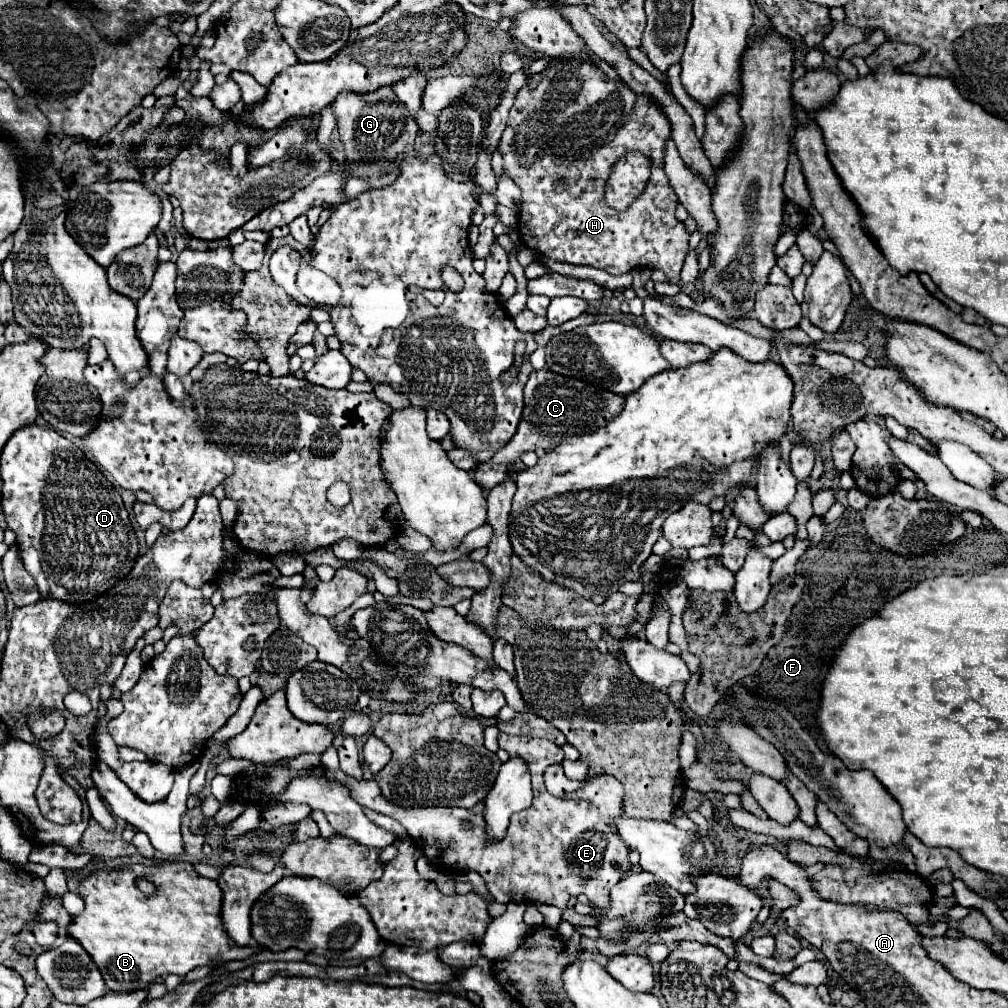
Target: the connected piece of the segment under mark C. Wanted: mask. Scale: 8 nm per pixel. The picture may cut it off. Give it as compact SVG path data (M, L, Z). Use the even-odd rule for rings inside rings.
M549 369L533 371L523 389L523 395L525 395L525 407L523 407L517 433L503 449L499 449L493 455L493 459L485 461L483 465L477 465L477 469L473 471L473 479L487 491L493 489L497 483L513 477L513 469L519 463L523 453L537 451L537 449L553 451L553 447L557 447L557 443L561 443L567 437L597 431L609 419L621 413L623 401L625 401L625 395L605 391L591 383L583 383L573 377L553 373Z

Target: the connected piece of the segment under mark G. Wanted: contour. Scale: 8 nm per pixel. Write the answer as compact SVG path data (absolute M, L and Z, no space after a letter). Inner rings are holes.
M389 87L377 89L369 95L345 93L333 101L333 111L337 119L339 139L343 143L349 163L371 163L379 159L393 159L399 153L407 155L415 151L415 141L419 127L407 107L393 95Z

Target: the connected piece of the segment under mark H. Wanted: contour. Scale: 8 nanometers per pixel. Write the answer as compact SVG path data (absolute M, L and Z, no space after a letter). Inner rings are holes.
M573 59L551 61L541 73L527 77L527 83L517 91L509 115L519 117L517 123L507 123L497 151L503 157L507 177L521 189L519 237L523 247L539 257L549 257L561 263L587 265L603 269L611 275L623 275L633 269L661 269L669 283L679 283L679 271L689 251L689 231L675 217L677 195L663 173L663 151L671 137L671 127L661 109L647 97L635 95L627 85L613 83L601 69ZM641 151L651 159L651 177L645 191L625 209L613 211L605 203L607 177L615 163L631 153Z

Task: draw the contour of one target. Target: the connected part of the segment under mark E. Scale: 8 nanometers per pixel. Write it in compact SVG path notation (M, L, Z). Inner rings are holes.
M507 733L499 735L499 747L505 749L507 753L511 753L513 757L523 757L529 763L529 771L533 777L533 805L521 813L511 815L511 823L509 829L505 833L505 839L493 843L487 839L485 833L485 819L483 815L471 815L467 809L459 809L459 807L415 807L415 809L403 809L403 807L395 807L389 801L385 801L385 797L381 795L381 789L377 787L375 781L357 781L353 779L353 783L349 783L351 795L355 801L363 803L365 807L371 807L377 813L385 813L389 817L393 817L395 821L399 821L409 837L415 841L415 845L421 849L421 853L435 863L441 871L443 865L453 867L457 873L465 873L467 869L477 871L489 893L495 897L497 903L547 903L547 905L555 905L561 911L569 909L569 905L573 903L573 899L577 899L579 895L589 895L593 899L593 903L597 903L597 911L607 911L609 909L609 891L611 887L621 879L621 873L625 869L629 869L629 849L623 845L623 841L617 835L617 845L613 845L615 841L615 825L613 825L613 817L607 817L607 811L595 809L597 805L609 805L611 807L611 789L613 785L609 783L601 783L601 787L607 789L599 789L601 799L595 795L595 801L591 799L559 799L547 793L547 789L543 787L543 773L551 763L561 763L563 751L547 741L547 739L533 739L533 737L513 737ZM461 819L471 819L471 823L475 825L473 831L463 831L459 827Z

